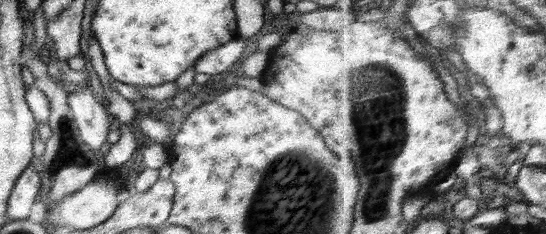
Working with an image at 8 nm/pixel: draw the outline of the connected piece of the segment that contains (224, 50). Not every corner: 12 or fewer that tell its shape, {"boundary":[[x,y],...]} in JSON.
{"boundary":[[238,37],[195,61],[195,72],[221,74],[241,60],[248,41]]}

